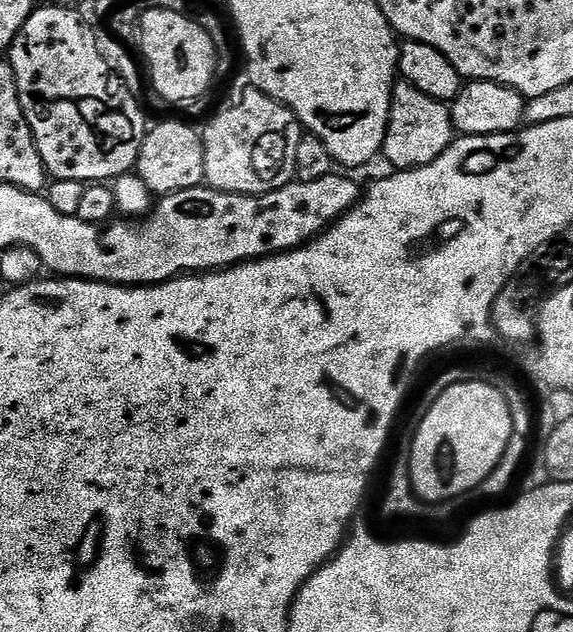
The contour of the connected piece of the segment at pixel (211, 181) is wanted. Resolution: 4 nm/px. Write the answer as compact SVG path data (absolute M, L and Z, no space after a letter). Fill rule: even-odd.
M248 88L241 102L224 110L208 127L203 127L207 185L227 194L269 194L289 186L296 178L298 144L302 127L289 106Z

